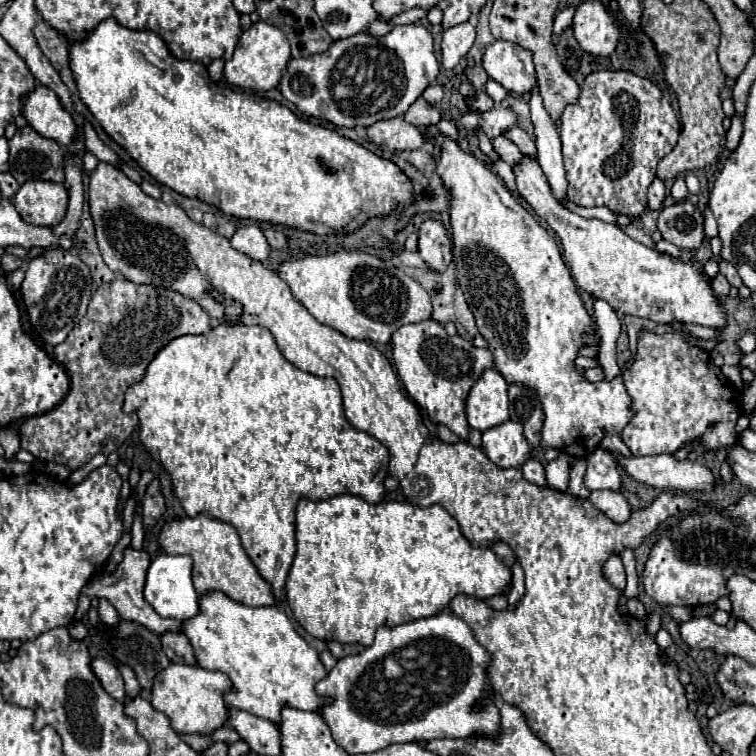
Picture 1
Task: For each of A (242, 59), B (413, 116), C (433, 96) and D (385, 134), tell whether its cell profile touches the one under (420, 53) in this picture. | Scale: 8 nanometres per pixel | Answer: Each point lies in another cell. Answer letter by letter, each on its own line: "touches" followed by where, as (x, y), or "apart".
A: touches (283, 72)
B: touches (411, 104)
C: touches (426, 88)
D: touches (383, 120)

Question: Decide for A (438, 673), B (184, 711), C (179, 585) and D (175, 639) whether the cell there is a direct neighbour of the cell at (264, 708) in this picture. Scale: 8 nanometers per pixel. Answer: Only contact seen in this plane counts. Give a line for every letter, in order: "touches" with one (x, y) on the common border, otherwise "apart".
A: touches (323, 694)
B: touches (226, 676)
C: touches (198, 613)
D: touches (192, 647)

